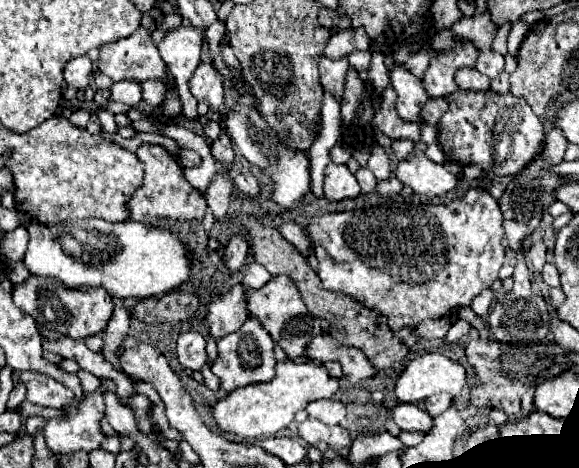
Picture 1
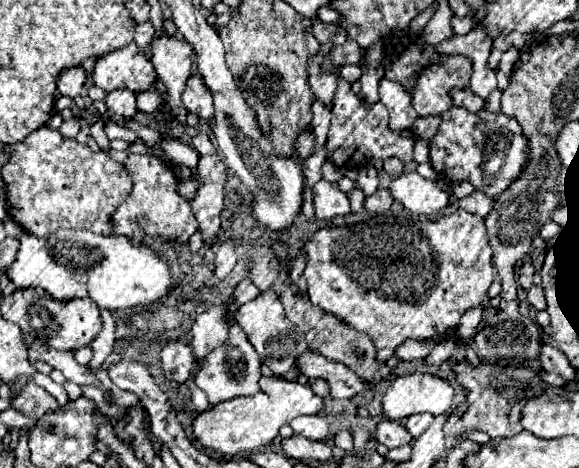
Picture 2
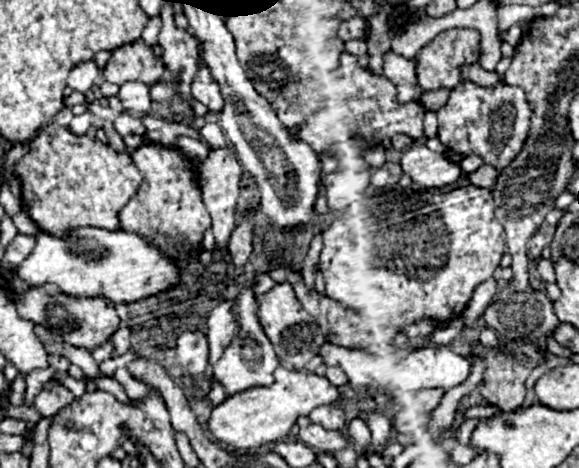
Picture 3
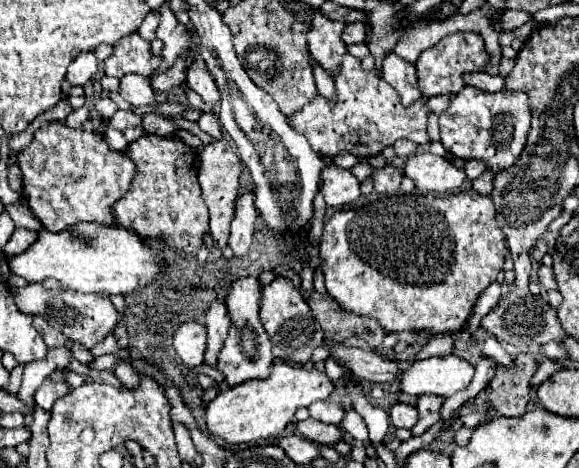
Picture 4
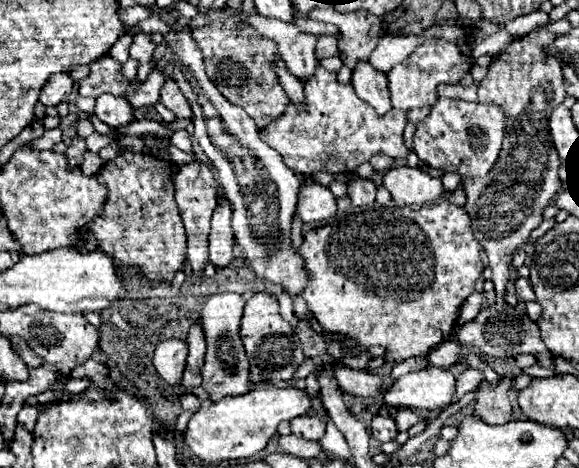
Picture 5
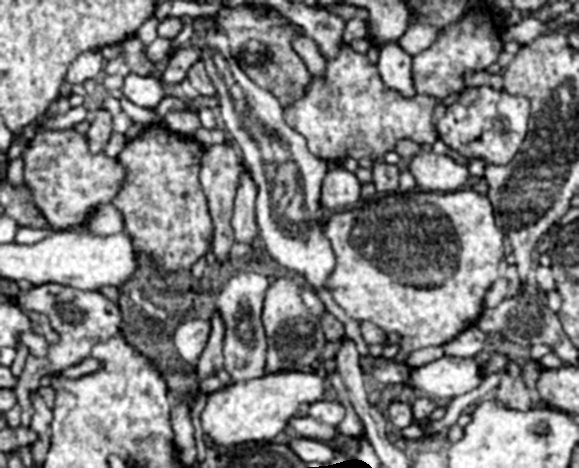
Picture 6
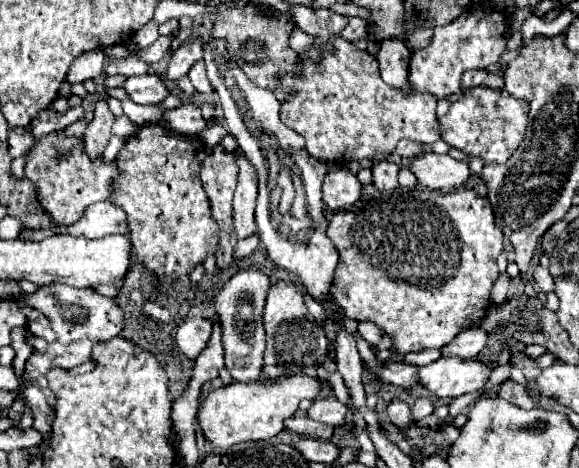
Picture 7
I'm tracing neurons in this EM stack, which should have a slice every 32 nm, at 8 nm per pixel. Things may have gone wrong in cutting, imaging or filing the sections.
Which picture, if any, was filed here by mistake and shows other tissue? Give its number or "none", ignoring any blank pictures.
none

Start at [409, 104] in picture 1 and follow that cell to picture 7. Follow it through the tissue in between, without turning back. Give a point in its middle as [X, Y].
[394, 57]

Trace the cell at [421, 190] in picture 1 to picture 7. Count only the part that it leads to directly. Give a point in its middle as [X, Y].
[438, 172]

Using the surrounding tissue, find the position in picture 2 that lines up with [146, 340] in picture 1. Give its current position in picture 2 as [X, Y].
[132, 352]

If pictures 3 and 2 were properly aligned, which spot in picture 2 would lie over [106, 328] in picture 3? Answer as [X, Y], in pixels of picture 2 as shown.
[90, 333]

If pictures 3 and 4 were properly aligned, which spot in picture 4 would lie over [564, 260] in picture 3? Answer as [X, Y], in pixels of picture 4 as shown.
[566, 266]

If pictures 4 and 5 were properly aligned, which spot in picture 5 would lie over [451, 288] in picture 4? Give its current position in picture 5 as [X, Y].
[429, 301]

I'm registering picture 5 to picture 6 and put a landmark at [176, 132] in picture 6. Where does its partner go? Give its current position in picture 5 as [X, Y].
[151, 151]

